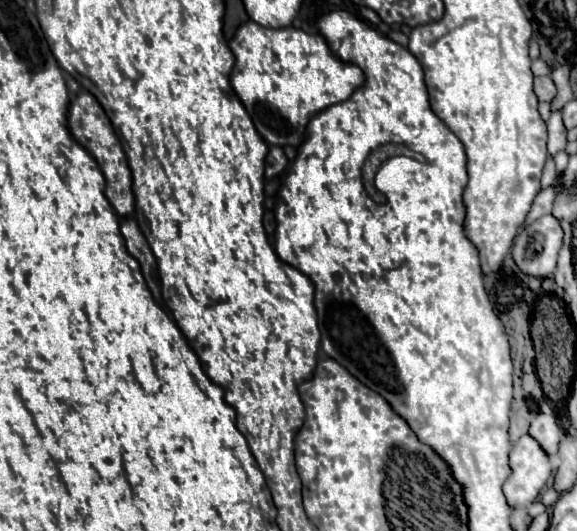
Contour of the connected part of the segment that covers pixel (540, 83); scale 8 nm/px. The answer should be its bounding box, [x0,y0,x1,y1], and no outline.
[534,77,556,101]

